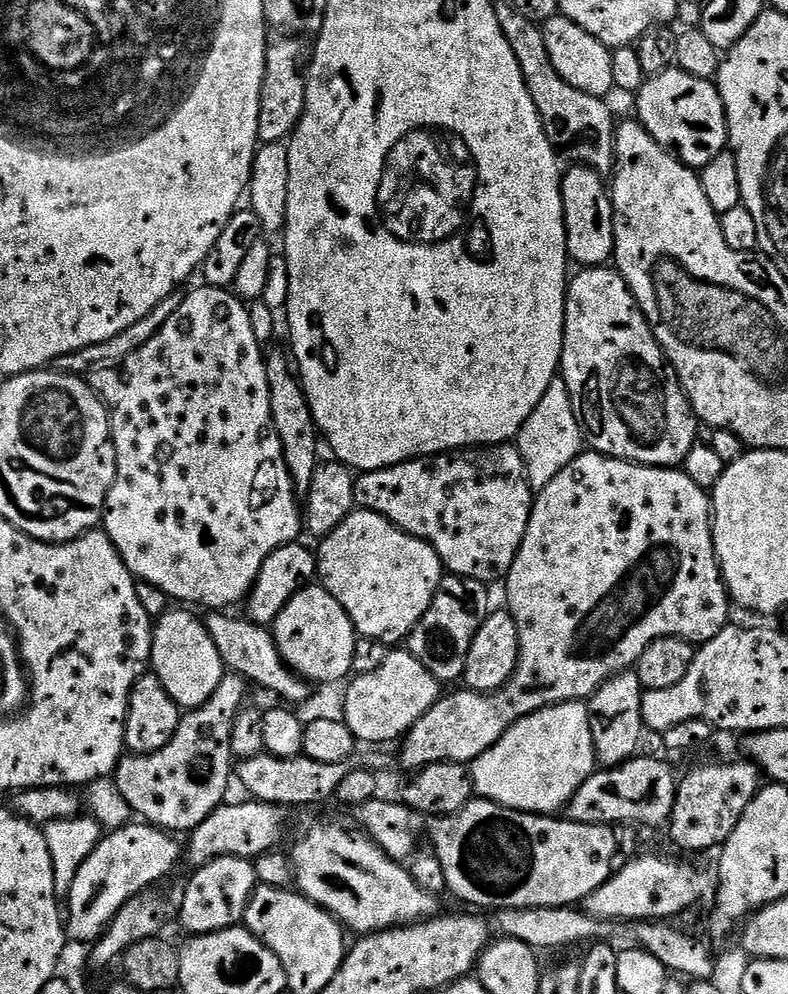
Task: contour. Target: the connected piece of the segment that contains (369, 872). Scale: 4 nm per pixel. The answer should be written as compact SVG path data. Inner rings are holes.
M316 824L301 838L300 841L297 842L296 845L293 846L293 848L290 848L292 867L294 869L294 880L298 885L299 891L305 898L314 901L319 908L326 909L329 914L340 921L345 929L351 930L351 928L353 928L353 930L356 931L356 934L384 932L387 928L398 928L417 922L423 922L425 920L431 920L433 916L441 911L440 904L436 901L439 900L437 893L422 890L422 886L418 886L418 882L414 882L411 871L409 871L401 861L391 860L391 858L388 857L388 855L384 853L383 850L367 836L367 834L360 830L355 831L356 832L351 832L350 829L343 828L340 824Z

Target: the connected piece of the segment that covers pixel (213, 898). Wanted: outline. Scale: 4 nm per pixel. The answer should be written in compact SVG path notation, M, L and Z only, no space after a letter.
M223 856L214 862L203 864L191 874L192 881L184 888L180 908L178 904L178 920L180 916L181 926L192 936L237 927L248 909L248 899L258 887L255 863L237 856Z

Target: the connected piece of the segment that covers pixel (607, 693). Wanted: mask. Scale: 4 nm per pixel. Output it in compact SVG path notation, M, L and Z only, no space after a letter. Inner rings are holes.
M629 670L610 678L592 695L590 730L596 747L596 759L605 769L624 764L641 751L640 739L646 736L642 718L642 698L645 691L636 671Z

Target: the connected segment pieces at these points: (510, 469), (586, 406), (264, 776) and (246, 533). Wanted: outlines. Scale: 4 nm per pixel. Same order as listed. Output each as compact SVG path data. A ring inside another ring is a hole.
M509 442L478 448L457 448L436 456L419 456L416 460L359 473L356 476L354 498L357 509L385 516L403 532L427 542L439 554L440 563L451 575L474 578L491 585L492 580L503 581L510 566L514 566L522 538L526 538L534 489L528 481L522 454L515 443Z
M588 266L580 273L573 275L568 281L568 290L564 293L564 345L560 355L560 371L566 390L570 390L570 398L574 410L580 417L582 431L586 437L586 444L593 452L601 452L604 456L612 456L615 460L629 460L632 464L647 464L650 468L676 468L683 465L686 454L697 444L696 428L698 421L696 413L692 410L692 403L688 401L688 396L684 388L680 385L680 379L676 376L676 371L668 362L668 357L660 349L660 344L656 336L652 333L652 327L648 325L648 320L644 316L644 311L640 308L640 303L634 298L630 286L623 280L612 266Z
M261 754L241 760L238 764L238 784L245 788L251 799L260 801L261 804L320 804L323 800L332 800L336 795L342 778L350 770L347 763L327 764L314 762L306 755L298 755L293 760L283 760L277 756Z
M199 287L185 295L182 306L171 315L170 320L145 345L126 357L117 367L120 368L117 372L104 372L94 380L96 394L107 404L112 417L112 441L116 447L116 480L112 483L104 509L102 531L112 539L125 566L137 581L158 586L158 590L162 590L173 601L188 606L201 604L204 610L228 610L231 604L243 605L247 601L262 570L262 562L266 562L274 550L297 543L305 527L298 496L296 500L298 489L288 469L276 423L272 421L268 365L262 346L254 336L249 305L235 291Z

